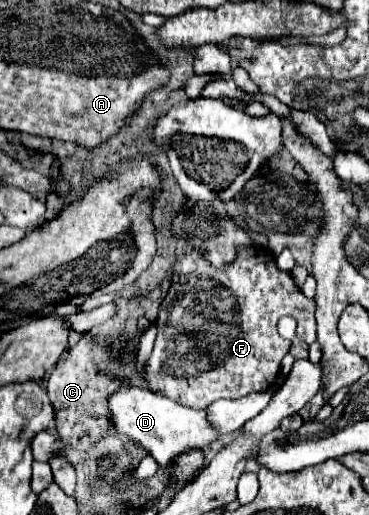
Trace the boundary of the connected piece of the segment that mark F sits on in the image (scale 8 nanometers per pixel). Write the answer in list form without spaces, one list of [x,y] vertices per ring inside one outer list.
[[[252,246],[252,248],[242,248],[238,252],[238,258],[232,266],[228,266],[226,270],[216,270],[212,268],[204,256],[198,252],[198,250],[192,250],[188,254],[182,254],[174,266],[174,276],[172,276],[172,286],[166,294],[166,298],[162,300],[160,304],[160,312],[158,312],[158,336],[156,336],[156,342],[154,342],[154,350],[150,354],[150,360],[144,368],[146,376],[148,376],[148,390],[154,392],[154,394],[162,394],[162,396],[168,396],[172,398],[174,402],[178,404],[184,404],[184,406],[190,406],[194,410],[202,410],[202,408],[208,408],[212,402],[220,400],[220,398],[242,398],[250,392],[262,392],[262,390],[270,390],[276,382],[276,376],[280,374],[280,362],[282,358],[288,354],[290,350],[290,340],[284,340],[278,330],[276,330],[276,324],[282,316],[292,316],[296,318],[298,322],[298,330],[296,330],[296,336],[308,344],[312,344],[316,340],[316,318],[314,318],[314,300],[306,298],[296,286],[294,286],[294,280],[288,272],[282,272],[276,268],[276,262],[274,262],[274,256],[266,250],[266,248],[260,248],[260,246]]]

